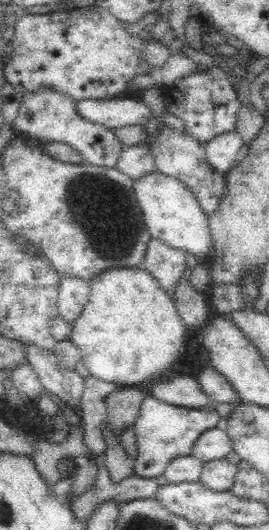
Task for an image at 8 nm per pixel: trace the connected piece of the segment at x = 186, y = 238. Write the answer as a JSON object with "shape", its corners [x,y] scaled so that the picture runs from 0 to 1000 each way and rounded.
{"shape":[[[554,326],[498,343],[494,355],[509,379],[528,394],[543,430],[565,449],[658,468],[688,481],[710,477],[747,494],[773,494],[792,479],[788,443],[773,423],[773,406],[717,364],[651,334],[621,334],[606,326]]]}

